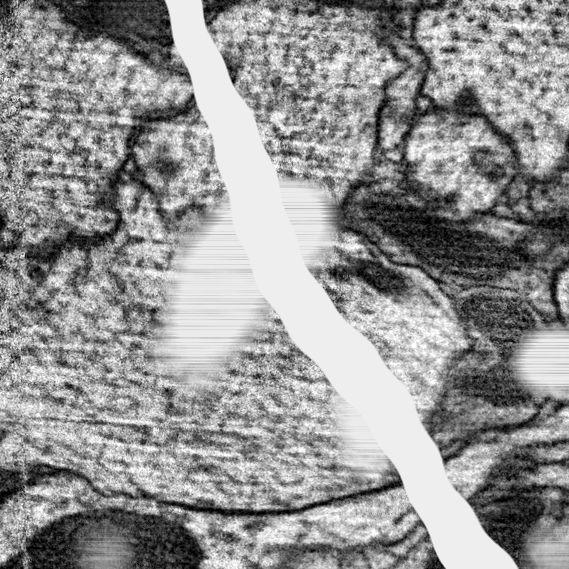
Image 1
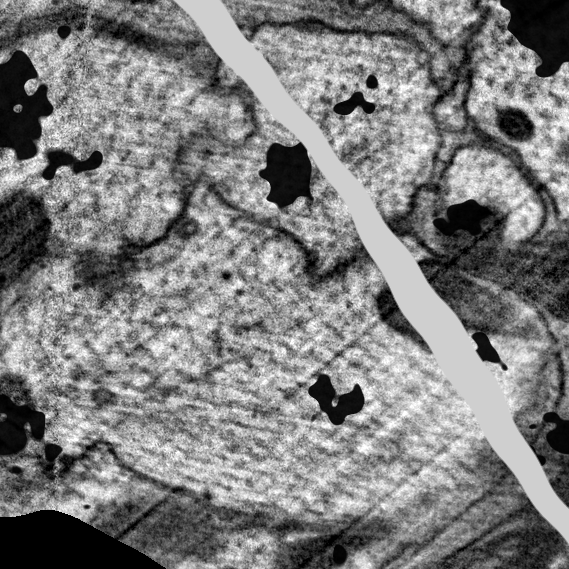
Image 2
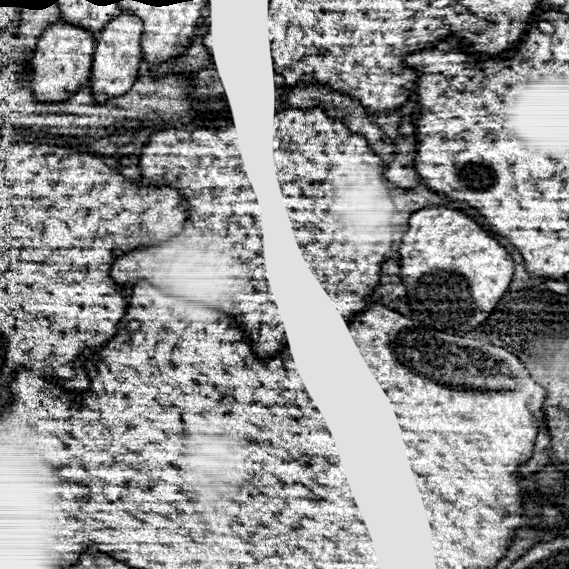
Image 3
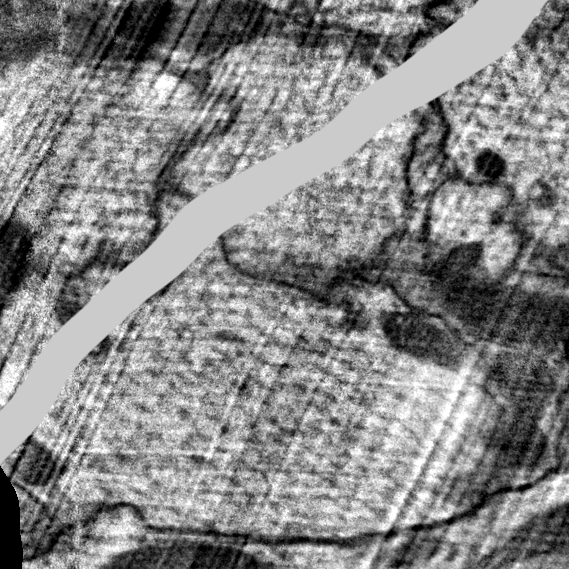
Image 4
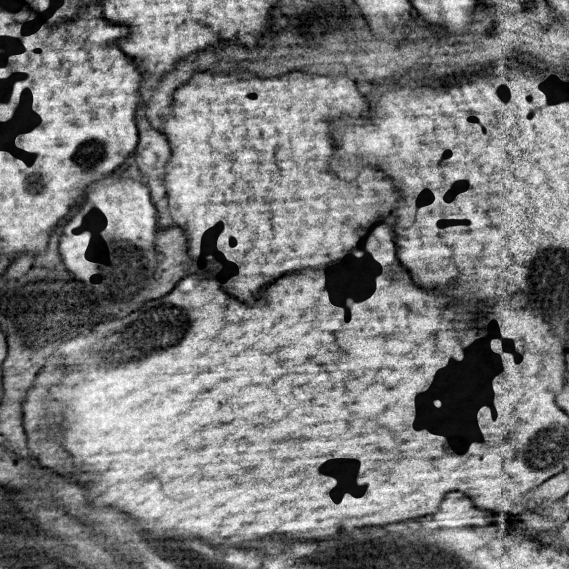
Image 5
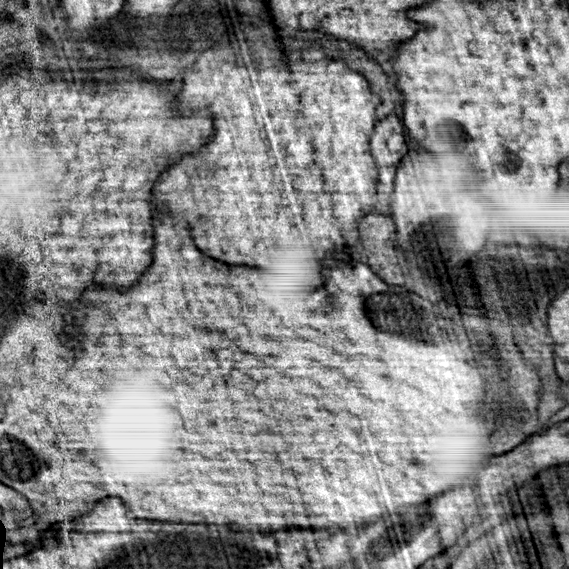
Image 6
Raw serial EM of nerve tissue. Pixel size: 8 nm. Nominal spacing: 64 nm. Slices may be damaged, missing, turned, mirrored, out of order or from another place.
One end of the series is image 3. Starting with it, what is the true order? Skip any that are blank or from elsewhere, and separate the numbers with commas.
3, 2, 5, 6, 4, 1

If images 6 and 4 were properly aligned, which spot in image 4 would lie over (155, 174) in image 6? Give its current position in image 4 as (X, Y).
(167, 158)

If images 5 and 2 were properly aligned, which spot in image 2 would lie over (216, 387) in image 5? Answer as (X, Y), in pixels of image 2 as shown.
(345, 361)

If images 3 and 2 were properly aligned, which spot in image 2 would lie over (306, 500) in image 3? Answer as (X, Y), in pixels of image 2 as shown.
(328, 435)

